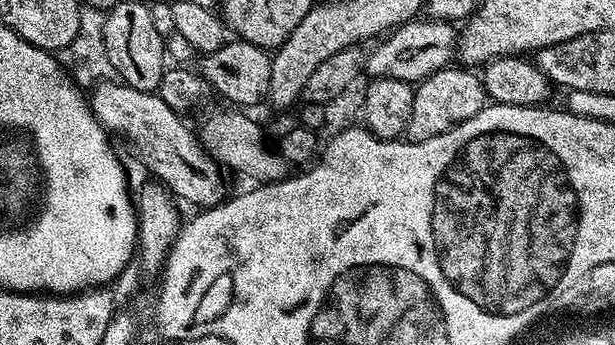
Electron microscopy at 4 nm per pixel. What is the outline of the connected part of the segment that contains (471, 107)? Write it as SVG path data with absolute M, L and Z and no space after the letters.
M460 64L443 66L429 78L423 78L414 89L414 108L410 112L407 141L434 140L434 136L442 136L442 132L470 120L470 116L478 116L489 102L483 77L475 69Z

